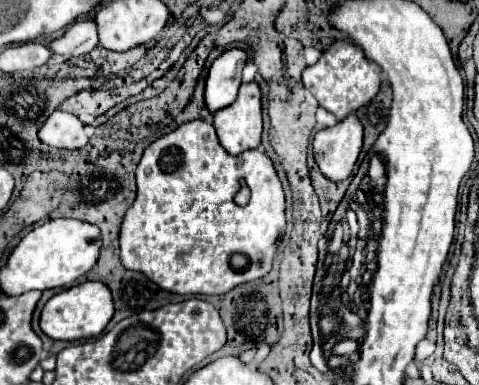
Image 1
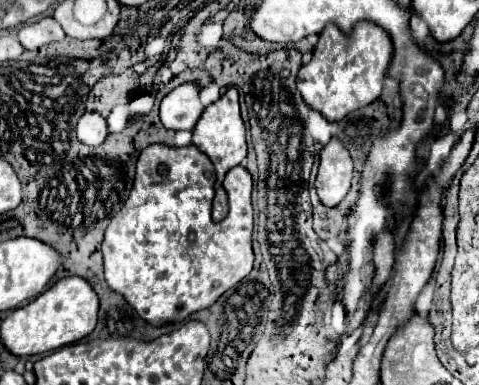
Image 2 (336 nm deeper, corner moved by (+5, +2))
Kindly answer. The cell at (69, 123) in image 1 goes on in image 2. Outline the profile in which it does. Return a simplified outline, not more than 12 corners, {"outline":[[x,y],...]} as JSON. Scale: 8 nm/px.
{"outline":[[86,112],[76,124],[76,138],[98,146],[108,134],[98,112]]}

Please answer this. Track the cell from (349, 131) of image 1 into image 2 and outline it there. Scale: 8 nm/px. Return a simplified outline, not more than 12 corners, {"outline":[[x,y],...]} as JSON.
{"outline":[[340,138],[320,152],[318,198],[338,206],[348,194],[352,158]]}

